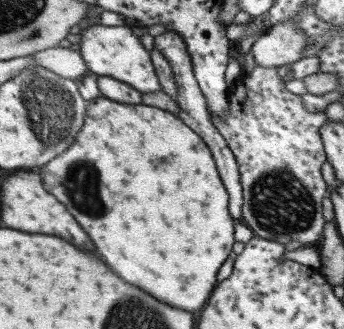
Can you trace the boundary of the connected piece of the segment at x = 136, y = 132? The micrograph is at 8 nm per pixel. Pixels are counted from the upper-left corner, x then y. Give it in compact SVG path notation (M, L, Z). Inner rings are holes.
M100 95L100 97L95 97L86 103L82 126L75 135L73 143L69 145L69 149L65 149L63 153L59 153L59 157L52 157L47 163L40 166L38 175L40 181L43 181L43 185L45 185L45 191L53 193L57 197L57 201L61 201L65 205L65 209L69 209L73 219L89 235L91 243L95 245L95 251L103 257L103 263L115 275L119 275L123 281L147 291L151 297L163 301L171 307L177 307L183 311L197 311L197 309L202 309L211 289L215 287L215 281L217 281L215 273L217 273L219 265L227 259L234 243L234 219L227 215L227 193L225 193L225 189L217 177L217 171L215 171L215 165L211 159L212 155L209 153L209 148L203 143L203 140L174 114L143 104L115 103Z

